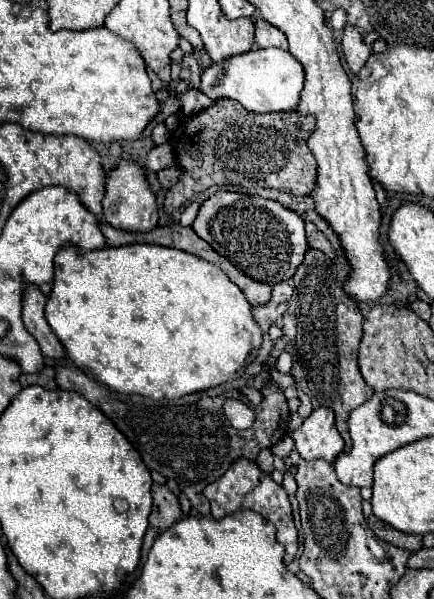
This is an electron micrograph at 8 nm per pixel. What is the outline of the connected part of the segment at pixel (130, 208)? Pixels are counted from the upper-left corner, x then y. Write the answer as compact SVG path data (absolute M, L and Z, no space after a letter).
M120 159L114 169L106 171L106 195L102 199L104 221L122 231L152 231L158 223L158 205L144 175L146 171L128 159Z

